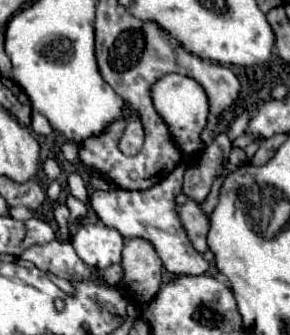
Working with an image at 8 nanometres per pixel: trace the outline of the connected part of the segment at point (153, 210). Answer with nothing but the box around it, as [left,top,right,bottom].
[89,163,209,275]

